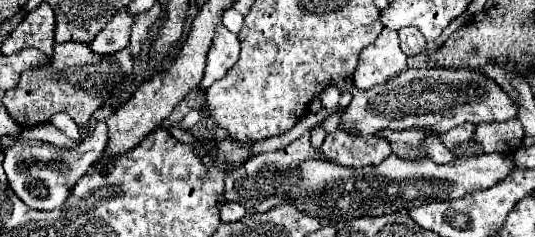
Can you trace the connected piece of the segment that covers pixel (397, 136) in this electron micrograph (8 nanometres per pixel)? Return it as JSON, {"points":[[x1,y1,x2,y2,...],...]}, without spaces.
{"points":[[409,128,409,130,381,130,377,136,391,144,391,150,401,160,421,160,425,154,425,140,437,136,431,128]]}

